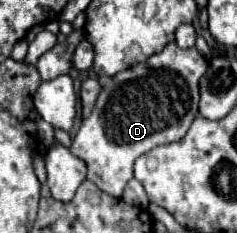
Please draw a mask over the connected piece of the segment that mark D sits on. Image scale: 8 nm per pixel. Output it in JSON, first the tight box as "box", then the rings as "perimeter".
{"box":[69,42,207,198],"perimeter":[[[171,42],[163,48],[163,52],[153,54],[147,62],[135,64],[135,66],[115,74],[113,78],[109,78],[97,98],[97,104],[95,104],[97,112],[93,108],[91,116],[83,120],[83,124],[69,148],[75,156],[79,156],[87,164],[87,180],[97,184],[109,196],[119,198],[123,194],[125,184],[133,178],[133,162],[141,154],[153,150],[155,146],[177,142],[187,134],[191,122],[199,114],[199,108],[197,108],[199,78],[205,72],[207,72],[207,60],[197,52],[197,48],[181,50],[175,42]]]}

